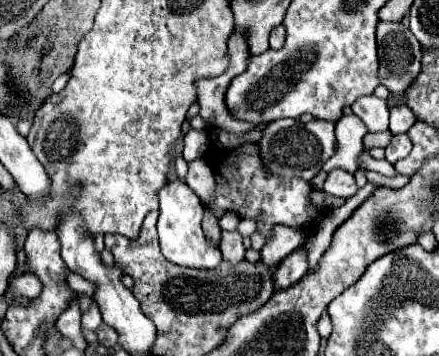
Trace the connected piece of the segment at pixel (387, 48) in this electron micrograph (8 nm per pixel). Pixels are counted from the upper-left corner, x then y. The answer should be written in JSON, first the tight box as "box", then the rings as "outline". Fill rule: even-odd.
{"box":[376,22,422,96],"outline":[[[378,22],[376,28],[376,40],[378,40],[378,78],[380,84],[388,88],[394,96],[404,96],[406,90],[414,84],[422,70],[422,48],[418,40],[412,36],[412,32],[402,22]]]}

